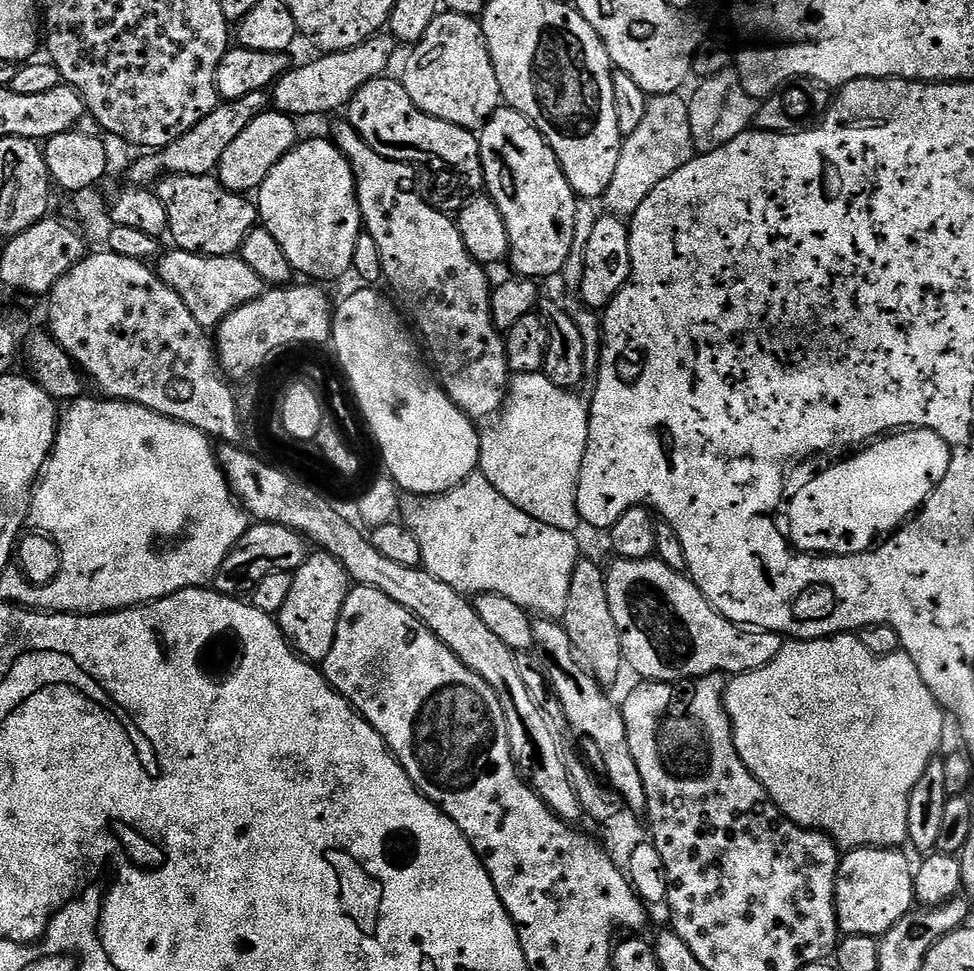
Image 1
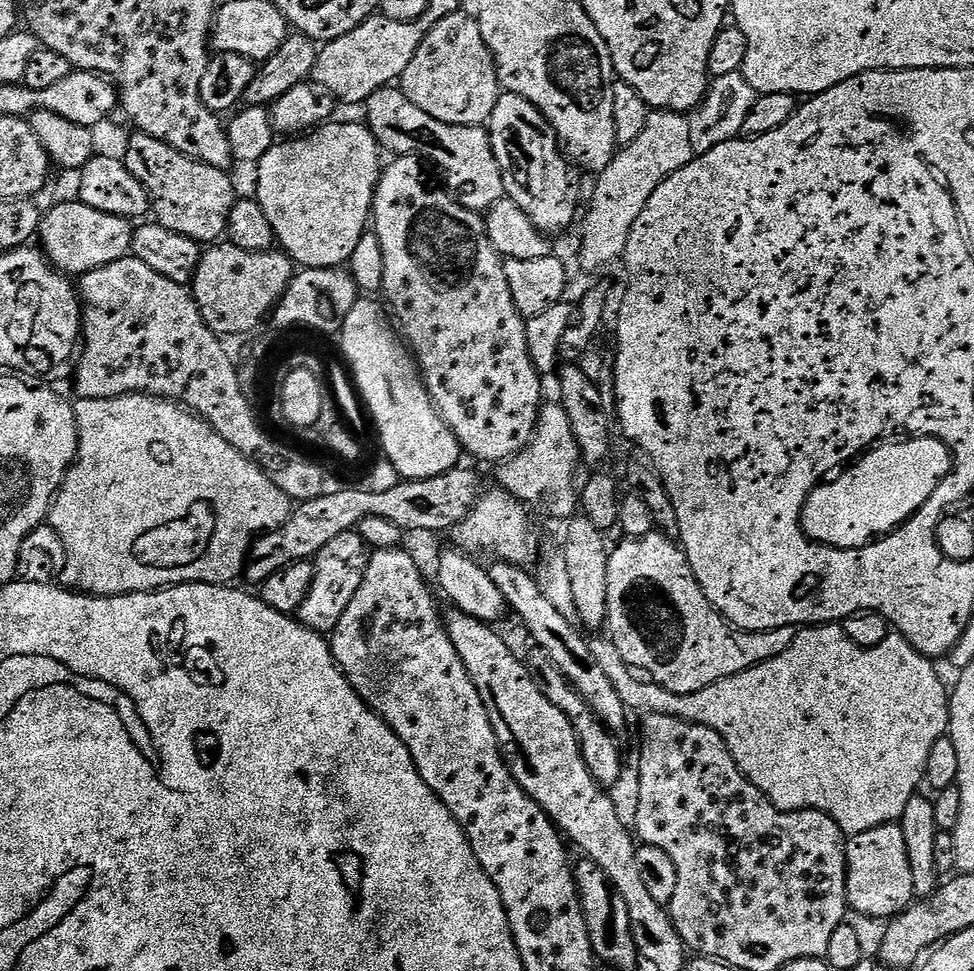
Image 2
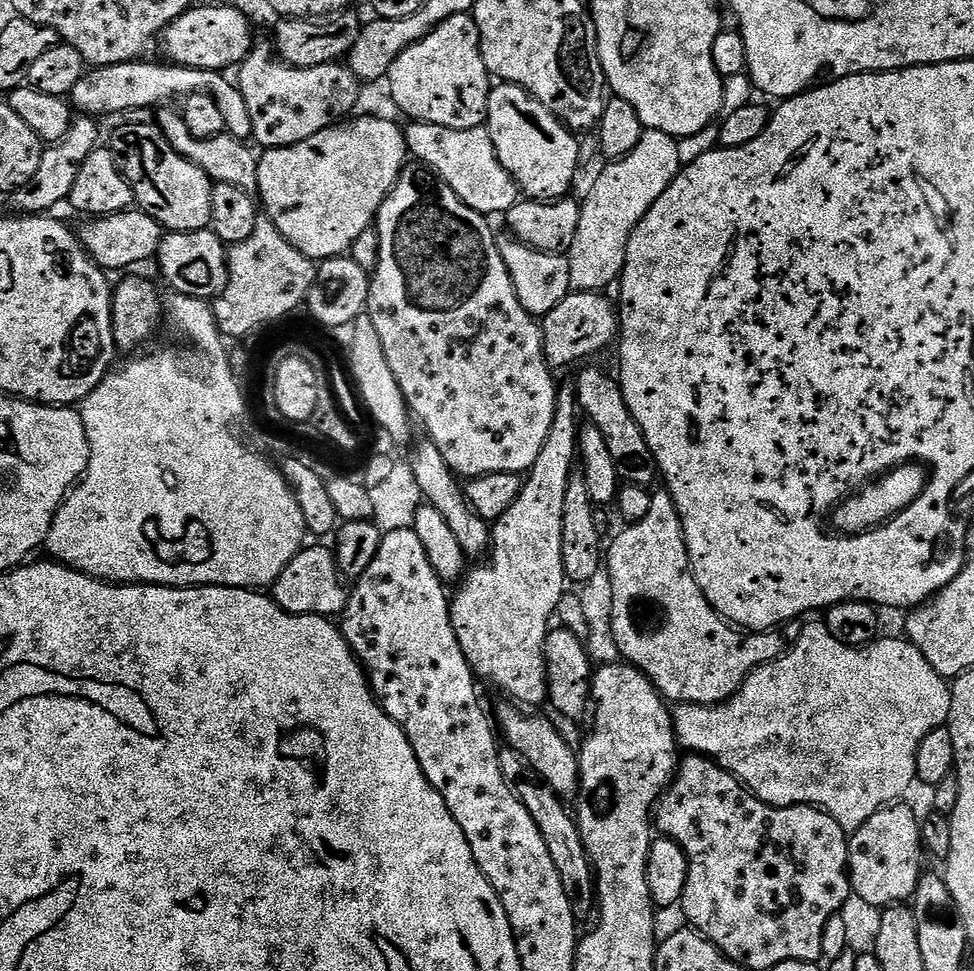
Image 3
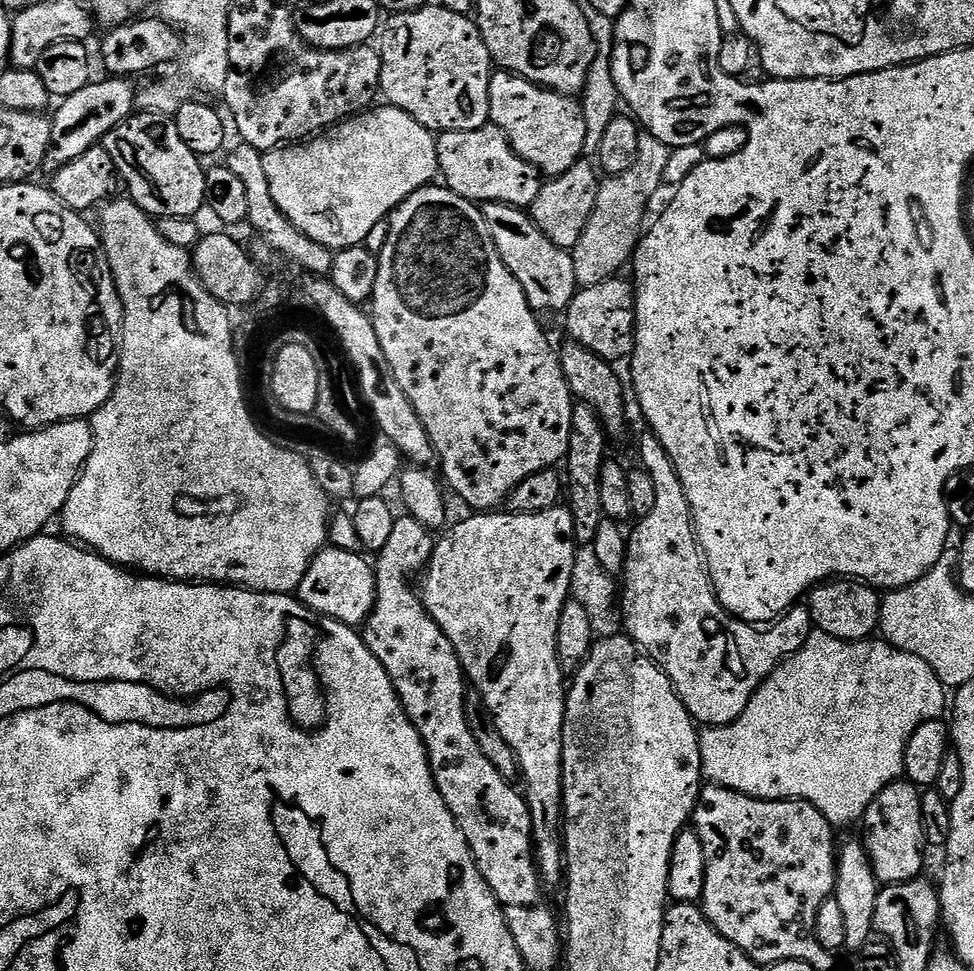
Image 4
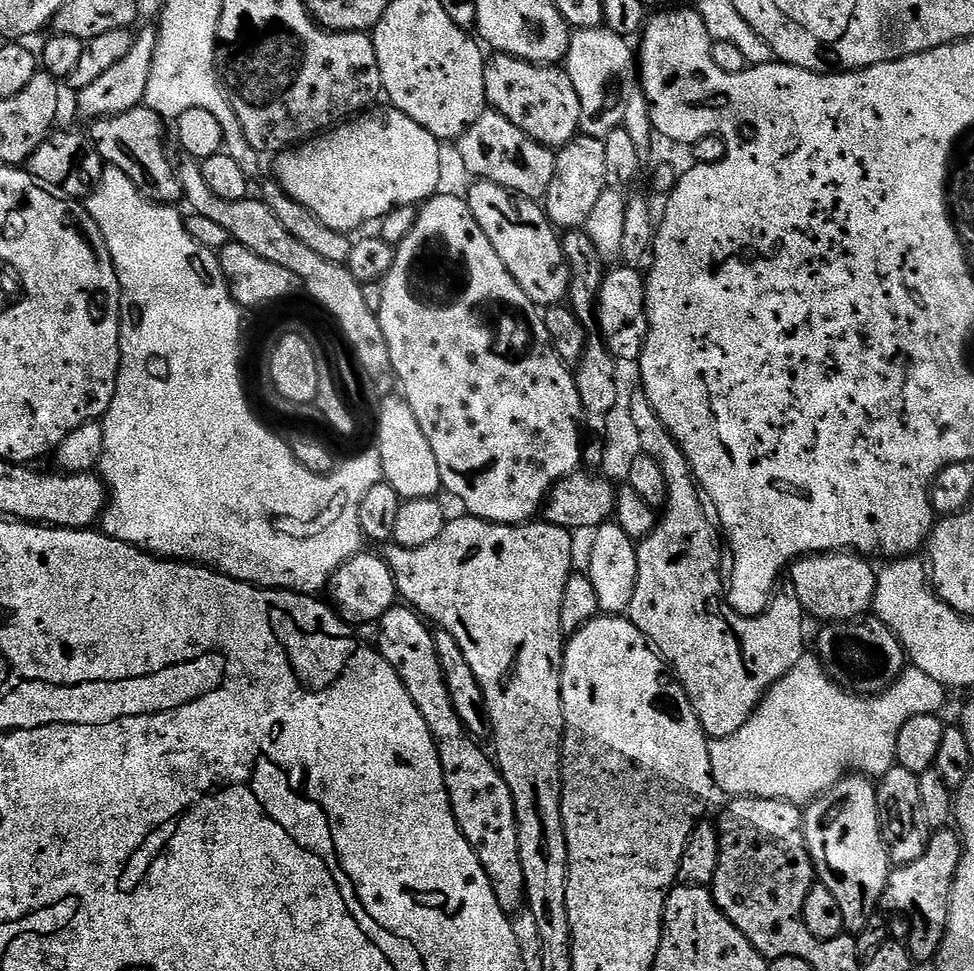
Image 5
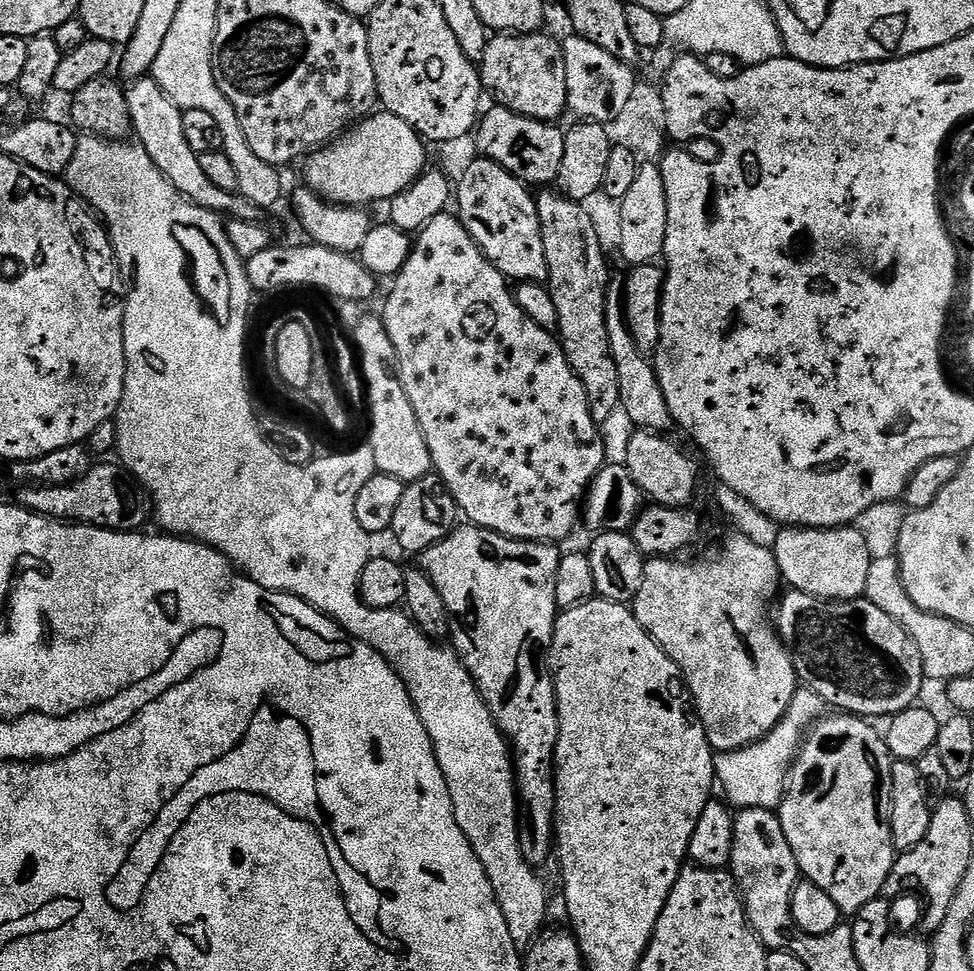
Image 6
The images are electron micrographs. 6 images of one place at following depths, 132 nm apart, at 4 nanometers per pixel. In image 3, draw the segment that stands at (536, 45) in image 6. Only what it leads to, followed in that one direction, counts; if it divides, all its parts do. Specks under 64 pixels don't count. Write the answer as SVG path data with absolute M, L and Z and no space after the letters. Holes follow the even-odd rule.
M497 83L488 99L486 127L502 166L529 200L555 202L565 199L580 168L580 144L549 108L524 88Z

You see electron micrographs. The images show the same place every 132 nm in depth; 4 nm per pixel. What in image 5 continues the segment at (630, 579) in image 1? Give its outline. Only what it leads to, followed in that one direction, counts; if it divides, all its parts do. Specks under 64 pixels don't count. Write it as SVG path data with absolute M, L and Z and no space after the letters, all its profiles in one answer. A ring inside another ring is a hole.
M637 390L634 398L630 398L630 414L638 429L643 455L654 458L666 478L668 502L657 519L656 529L637 543L638 586L634 586L634 598L626 616L634 626L638 626L638 630L642 630L649 645L664 657L688 695L690 706L700 719L705 734L712 740L721 740L734 734L734 730L742 730L742 726L746 726L752 717L752 711L760 705L762 697L804 657L806 613L802 602L798 602L798 594L790 586L781 587L773 595L767 613L762 616L740 616L728 605L722 580L720 584L722 540L716 537L717 529L710 516L708 521L704 513L706 504L702 499L700 485L692 474L690 462L686 462L686 454L682 454L678 442L674 442L670 430L666 430L662 418L658 418L643 390Z

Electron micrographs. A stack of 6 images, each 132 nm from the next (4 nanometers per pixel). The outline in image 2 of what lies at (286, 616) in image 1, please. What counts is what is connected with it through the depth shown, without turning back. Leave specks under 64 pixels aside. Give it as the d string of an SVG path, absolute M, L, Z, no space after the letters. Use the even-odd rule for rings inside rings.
M356 530L338 534L338 538L326 542L326 546L318 550L311 561L314 582L298 613L298 619L304 627L321 634L331 634L335 630L338 622L342 622L342 614L346 614L346 606L350 606L350 598L354 598L354 594L358 594L358 586L362 586L369 555L368 545Z

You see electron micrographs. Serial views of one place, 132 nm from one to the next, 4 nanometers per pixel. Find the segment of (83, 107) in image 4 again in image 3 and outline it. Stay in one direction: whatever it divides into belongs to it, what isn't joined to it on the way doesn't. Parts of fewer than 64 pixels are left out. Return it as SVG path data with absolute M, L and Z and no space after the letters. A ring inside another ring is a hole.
M83 114L77 115L72 121L70 130L66 138L62 138L56 144L50 144L45 147L42 154L42 166L26 186L22 186L17 192L11 193L12 200L11 211L25 216L38 216L48 214L53 211L55 204L64 204L68 199L70 190L74 190L74 181L78 179L78 170L86 158L101 143L100 128L95 119Z

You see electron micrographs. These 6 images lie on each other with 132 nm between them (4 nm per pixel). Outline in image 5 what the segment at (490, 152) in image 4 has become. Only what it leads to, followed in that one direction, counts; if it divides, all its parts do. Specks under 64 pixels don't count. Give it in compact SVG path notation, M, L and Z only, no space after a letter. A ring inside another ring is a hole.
M484 111L478 122L455 141L454 148L460 151L460 160L465 170L476 180L489 180L508 188L517 196L527 196L529 200L537 202L543 201L544 195L550 190L556 152L522 134L522 130L518 130L518 126L514 126L514 122L510 122L510 118L501 112Z

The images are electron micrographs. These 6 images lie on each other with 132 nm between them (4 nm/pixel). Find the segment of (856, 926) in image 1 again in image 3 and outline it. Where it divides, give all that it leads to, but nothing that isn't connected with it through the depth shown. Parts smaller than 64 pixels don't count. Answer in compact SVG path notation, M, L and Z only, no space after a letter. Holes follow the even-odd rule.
M897 802L887 808L879 808L861 828L851 833L848 841L848 879L852 881L852 891L856 893L858 898L865 899L866 902L879 910L883 910L889 906L900 906L913 899L916 887L922 875L922 868L920 868L920 852L922 853L921 825L919 819L916 821L916 812L914 809L907 808L904 802Z

